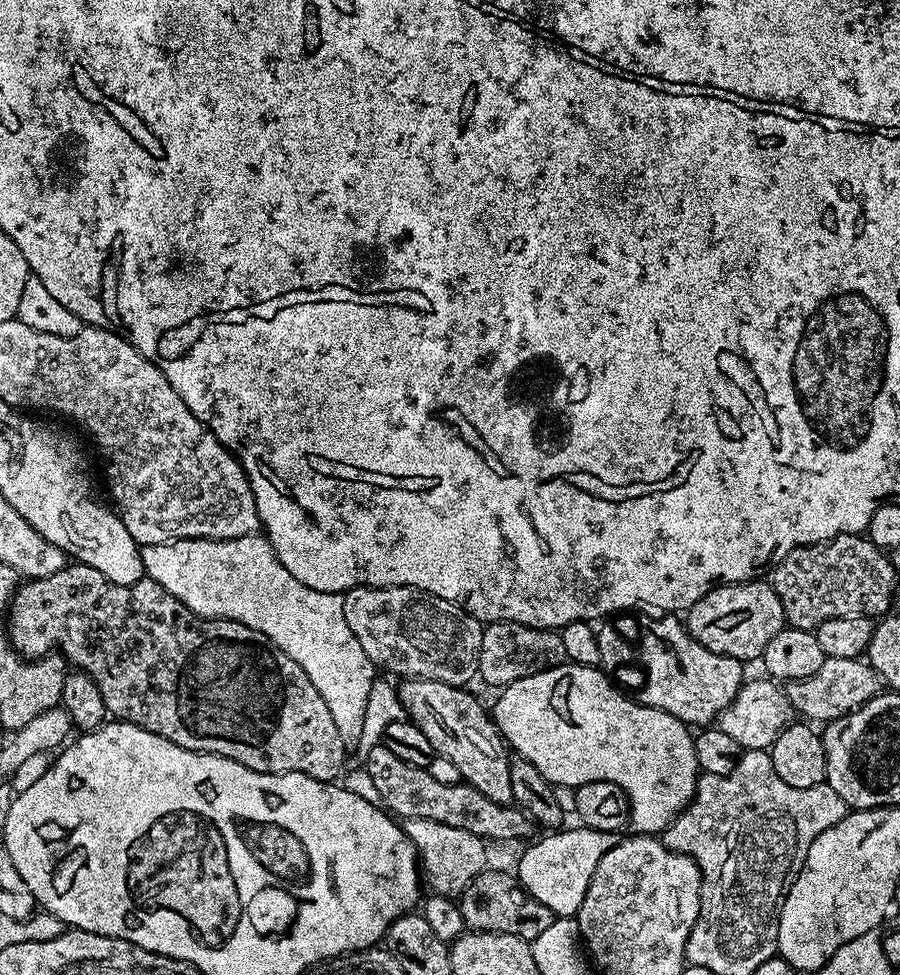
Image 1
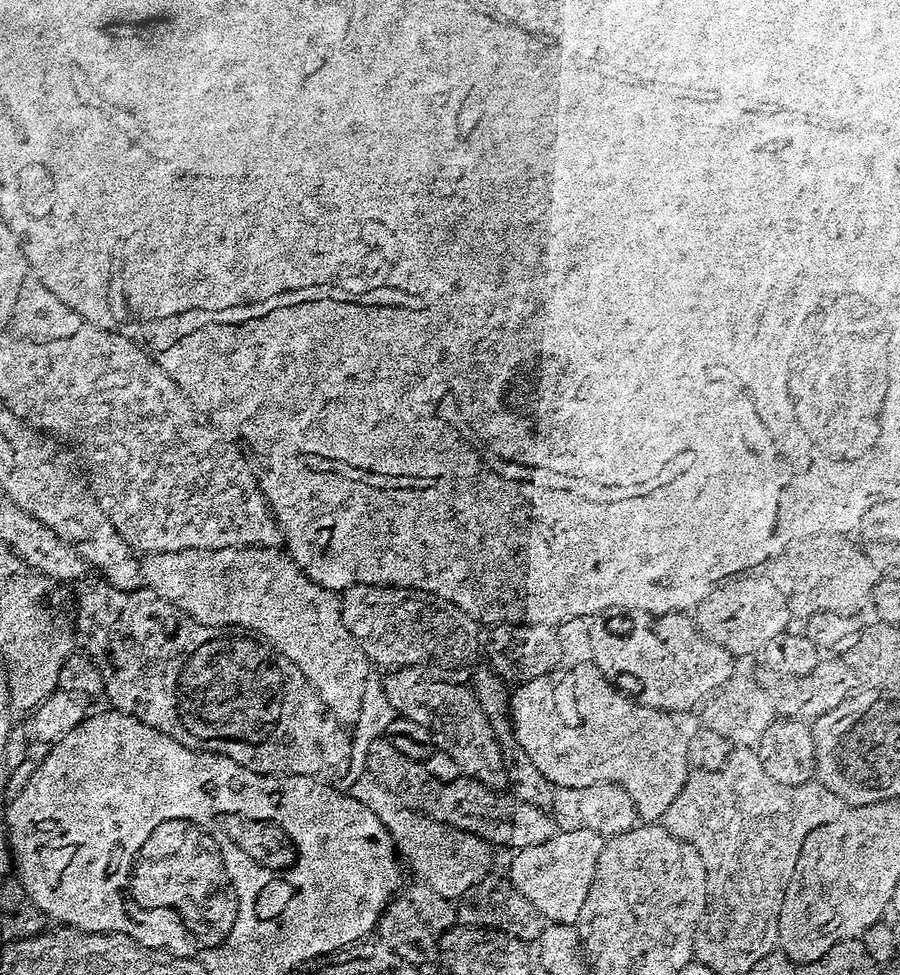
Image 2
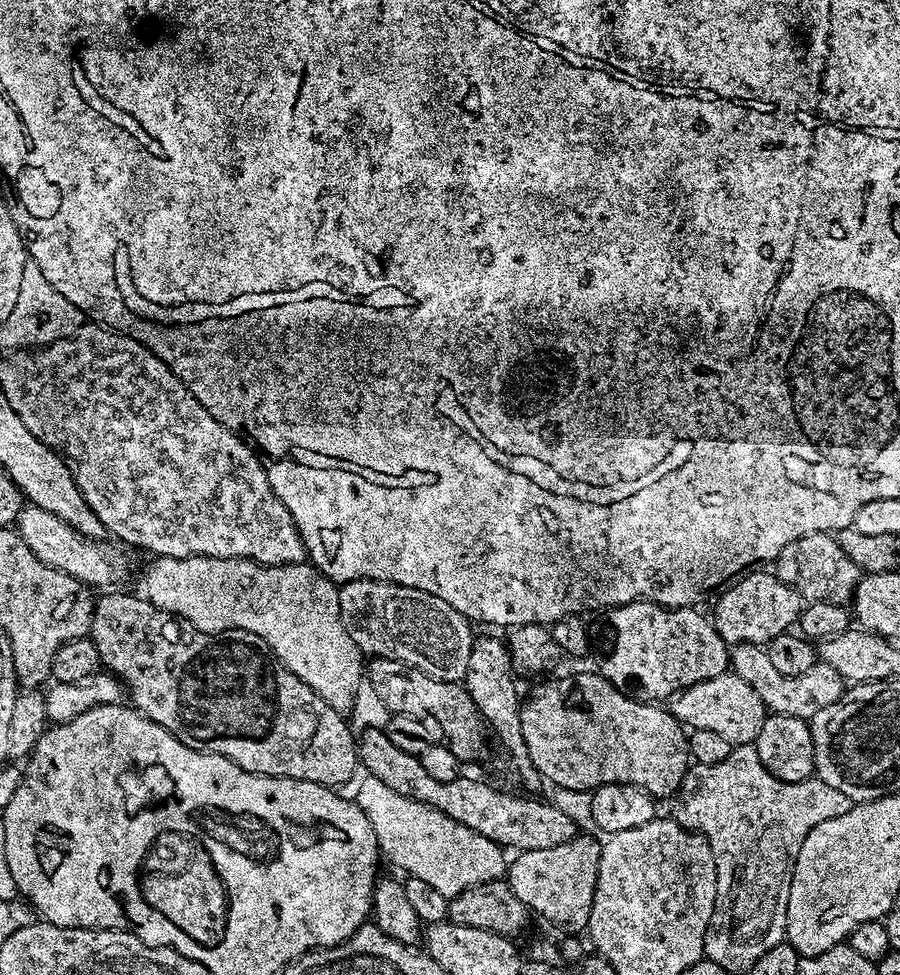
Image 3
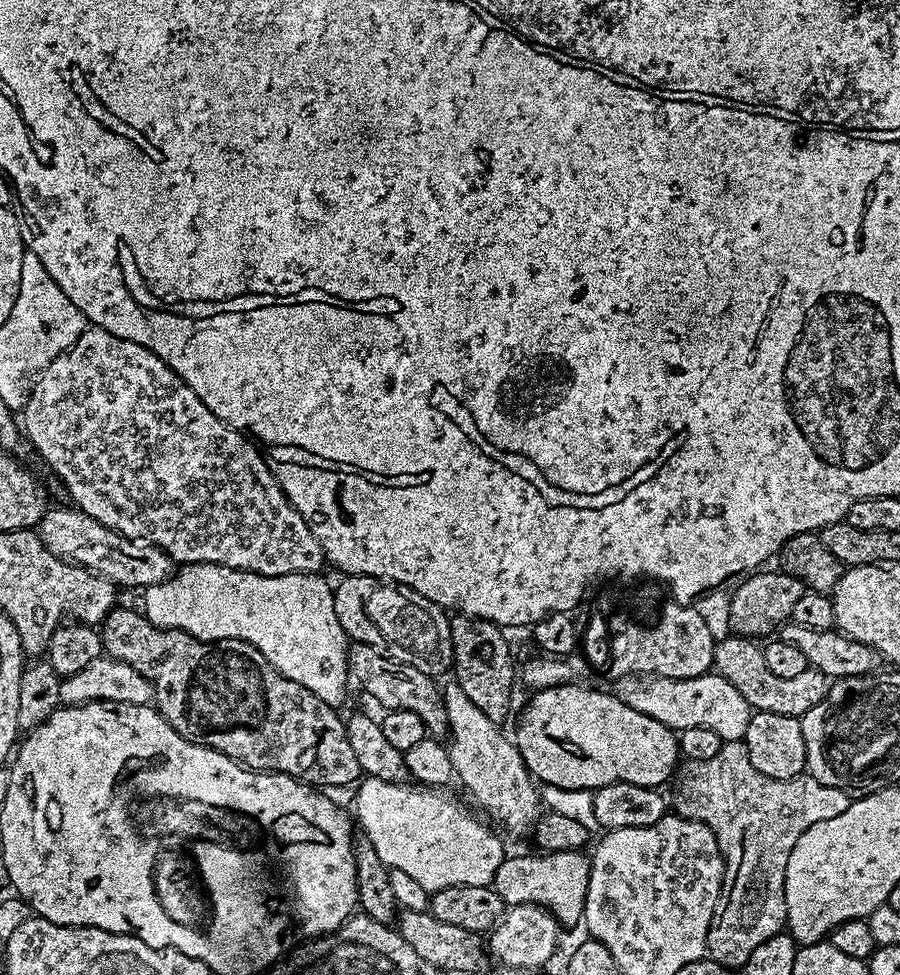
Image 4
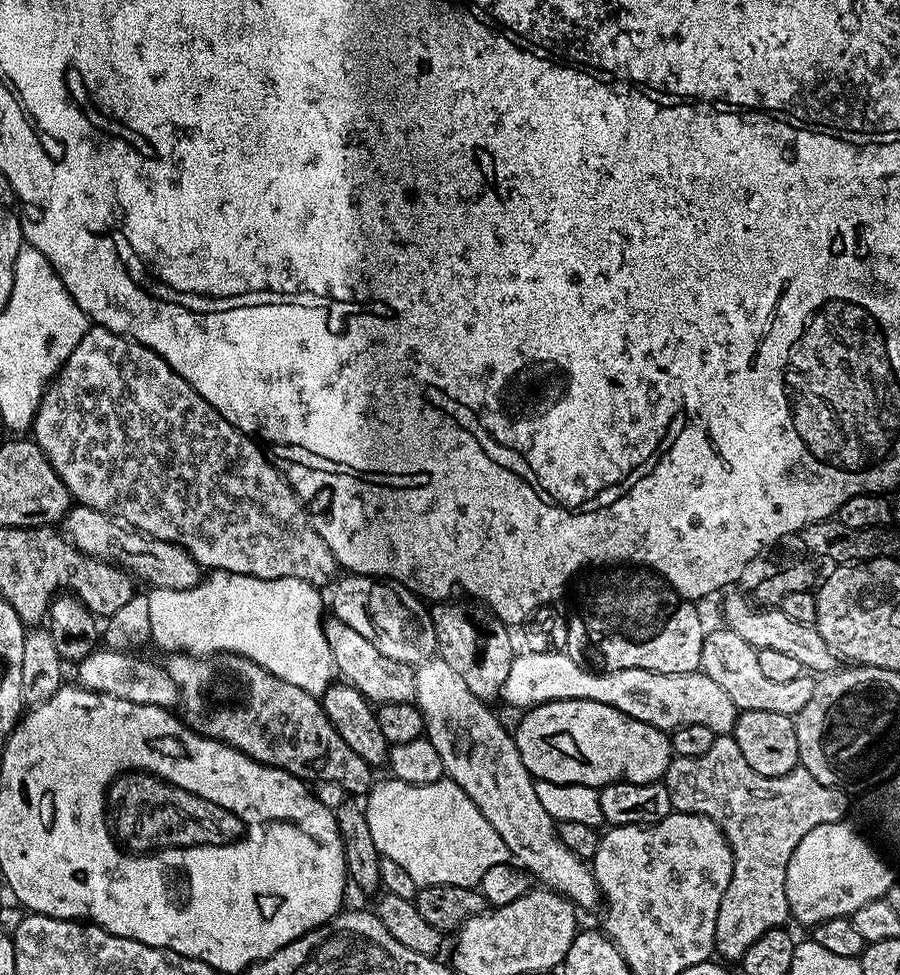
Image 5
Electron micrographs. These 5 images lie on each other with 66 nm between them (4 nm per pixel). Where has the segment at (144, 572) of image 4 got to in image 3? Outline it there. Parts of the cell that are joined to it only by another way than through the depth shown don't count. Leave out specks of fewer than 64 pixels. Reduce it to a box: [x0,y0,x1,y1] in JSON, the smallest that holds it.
[15,504,128,590]

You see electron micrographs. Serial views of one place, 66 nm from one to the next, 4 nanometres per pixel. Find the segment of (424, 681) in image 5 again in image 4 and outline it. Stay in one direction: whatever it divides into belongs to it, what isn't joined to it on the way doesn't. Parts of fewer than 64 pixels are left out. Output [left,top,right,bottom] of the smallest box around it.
[442,682,542,833]

